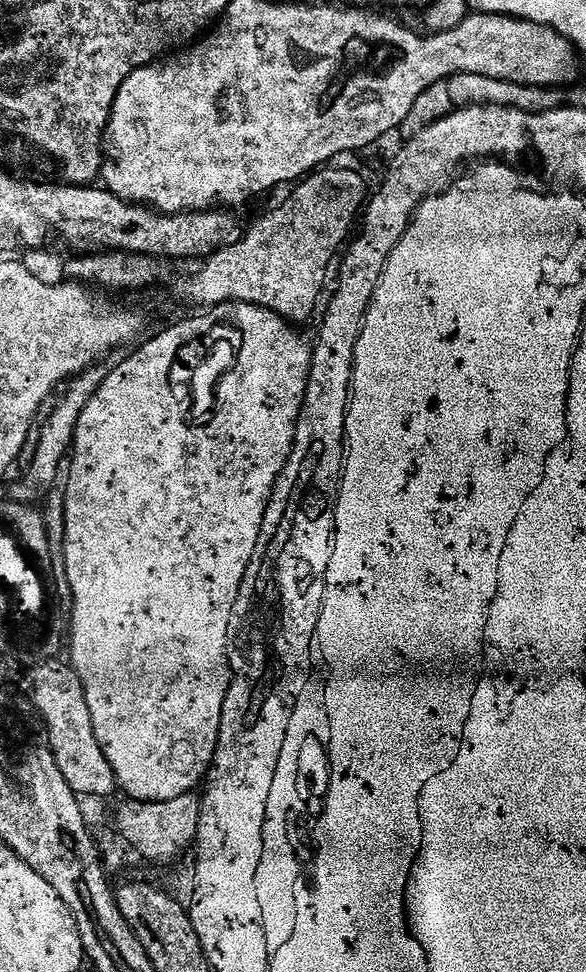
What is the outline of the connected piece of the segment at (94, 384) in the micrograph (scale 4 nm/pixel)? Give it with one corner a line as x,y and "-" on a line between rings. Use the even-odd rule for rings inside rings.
97,366
88,369
87,372
75,377
63,389
64,397
60,401
55,401
56,409
48,416
48,421
44,425
41,423
38,428
38,435
34,440
34,447
31,449
32,461
28,464
28,469
24,472
24,477
13,486
10,492
11,499
18,503
35,505
37,502
43,501
53,485
53,479
57,476
57,469
61,463
61,459
71,453
72,443
74,442
74,434
78,426
78,418
82,418
82,410
86,410
86,402
90,402
90,398
94,398
94,394
99,390
100,384
106,375
105,369
-
40,432
40,437
39,436
-
36,444
36,449
35,448

